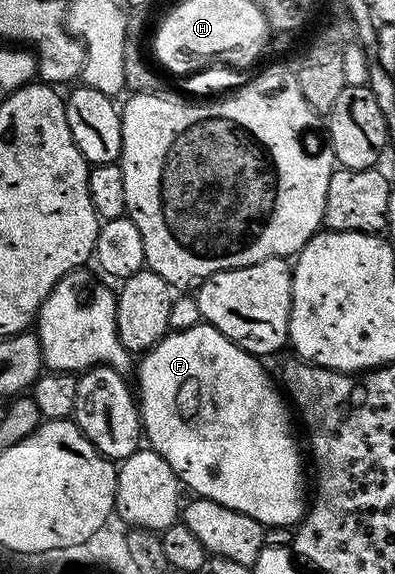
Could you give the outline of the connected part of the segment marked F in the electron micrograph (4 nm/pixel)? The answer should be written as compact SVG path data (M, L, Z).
M198 324L186 330L174 330L159 339L154 346L140 355L135 366L137 374L137 386L135 382L135 397L141 411L141 428L144 441L148 449L154 450L177 474L182 487L198 498L215 500L215 504L223 504L227 508L235 508L235 512L247 512L247 516L255 516L267 528L273 526L296 527L297 523L305 517L307 509L307 478L301 475L301 454L297 451L297 442L293 439L293 422L290 407L283 397L282 391L269 379L267 371L261 367L262 359L256 354L248 354L241 346L237 346L223 332L219 332L214 326Z

